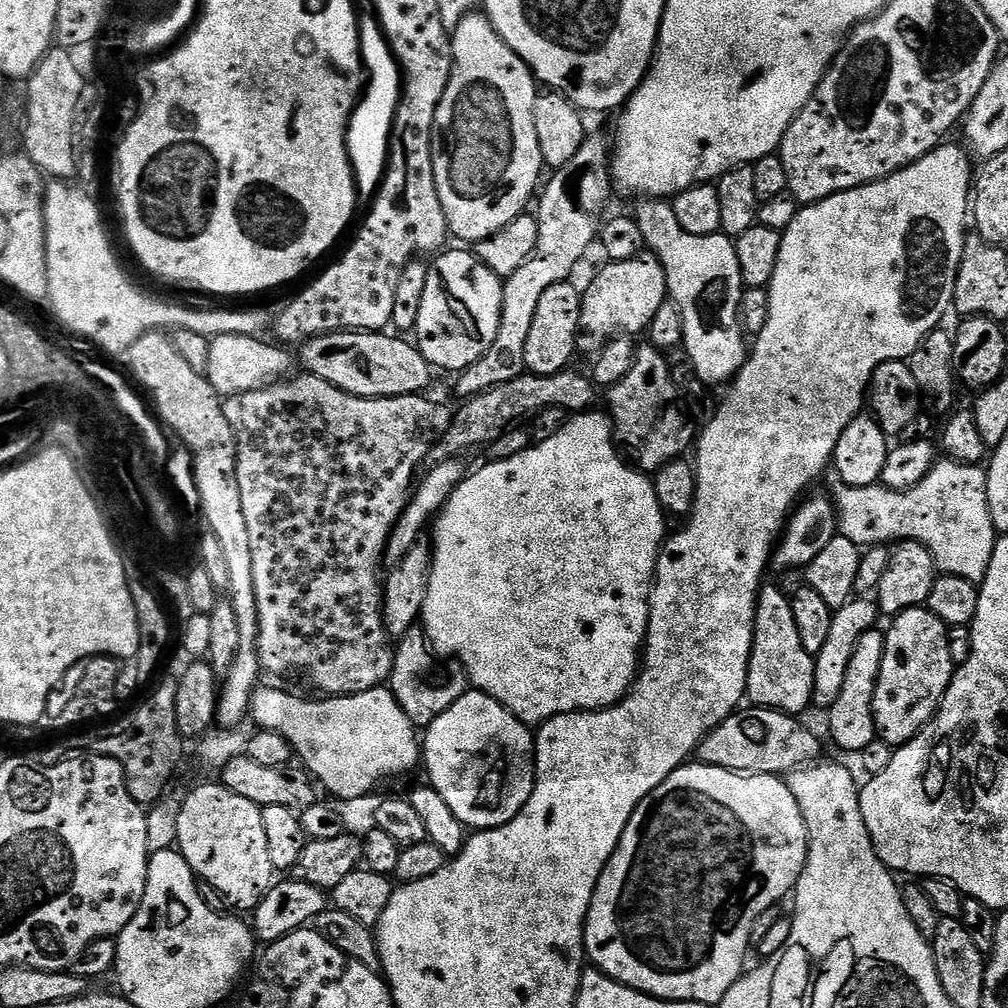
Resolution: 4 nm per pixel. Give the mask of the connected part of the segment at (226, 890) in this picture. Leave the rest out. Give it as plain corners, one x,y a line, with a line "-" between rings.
219,782
200,784
185,799
178,814
176,844
178,851
203,883
214,886
224,895
225,901
236,908
254,910
258,902
270,891
274,883
274,869
270,862
270,846
266,846
266,829
262,826
262,814
250,798
238,798

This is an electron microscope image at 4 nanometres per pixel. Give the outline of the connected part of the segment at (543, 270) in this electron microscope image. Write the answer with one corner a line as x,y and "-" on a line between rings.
585,135
582,147
566,166
555,169
552,177
543,185
539,193
540,205
534,209
538,222
538,246
534,254
515,274
510,274
502,284
502,310
498,322
498,334
494,342
478,362
463,369
455,377
456,392
460,398
477,396
502,382
523,376
526,369
526,337
534,323
534,313
538,311
538,301
550,286
565,283
568,276
580,264
580,259
588,252
591,244
597,243
602,221
605,219
604,207
608,195
614,192
614,181
610,167
612,144
604,136

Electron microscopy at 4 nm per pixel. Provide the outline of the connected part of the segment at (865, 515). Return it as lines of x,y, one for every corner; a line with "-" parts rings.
941,459
932,467
932,472
905,492
892,490
879,482
870,486
850,486
833,483
831,499
836,505
836,523
839,535
861,546
888,546
893,542
917,540
936,559
941,573
973,582
982,582
990,570
990,558
994,558
994,546
998,533
990,518
988,505
988,473
974,464
960,464
956,460

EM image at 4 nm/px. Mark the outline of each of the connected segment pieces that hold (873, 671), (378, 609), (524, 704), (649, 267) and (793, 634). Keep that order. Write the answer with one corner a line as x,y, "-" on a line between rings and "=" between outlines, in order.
874,627
858,642
854,649
854,658
850,658
850,666
846,669
846,682
842,685
842,694
834,706
827,709
828,728
832,731
832,740
844,752
858,754
870,746
870,742
878,739
876,719
874,718
874,690
878,686
878,678
882,670
882,658
886,650
885,633
=
299,375
267,384
264,388
227,397
223,401
224,413
233,434
236,435
238,494
242,494
242,515
246,517
246,530
250,534
254,598
258,600
256,653
265,673
273,672
276,676
284,676
287,672
301,672
320,691
317,693
325,697
353,696
371,688
381,687
391,677
394,648
384,625
384,585
380,564
385,563
384,550
388,546
388,536
394,530
402,510
408,505
414,481
421,471
420,463
423,465
427,461
428,451
438,438
442,438
442,434
446,434
452,421
453,409
439,404
436,400
427,400
427,395
424,394
362,398
317,376
=
596,411
573,415
555,432
545,435
541,444
533,443
522,454
514,454
514,458
485,463
485,468
478,469
473,476
465,475
431,529
432,573
422,613
428,643
441,657
459,660
475,691
485,692
529,726
545,724
560,712
583,712
617,704
642,667
644,639
648,637
648,594
656,579
656,560
666,539
666,513
658,502
652,480
626,462
618,451
611,419
603,411
=
641,254
630,258
626,262
608,262
605,268
592,280
592,285
582,292
582,314
580,315
580,330
582,344
593,350
599,350
613,340
615,336
643,333
648,323
658,314
658,306
662,306
669,299
666,270
662,262
651,254
=
765,583
756,603
754,642
748,667
747,699
758,708
772,708
775,712
804,714
813,707
815,659
802,646
789,593

